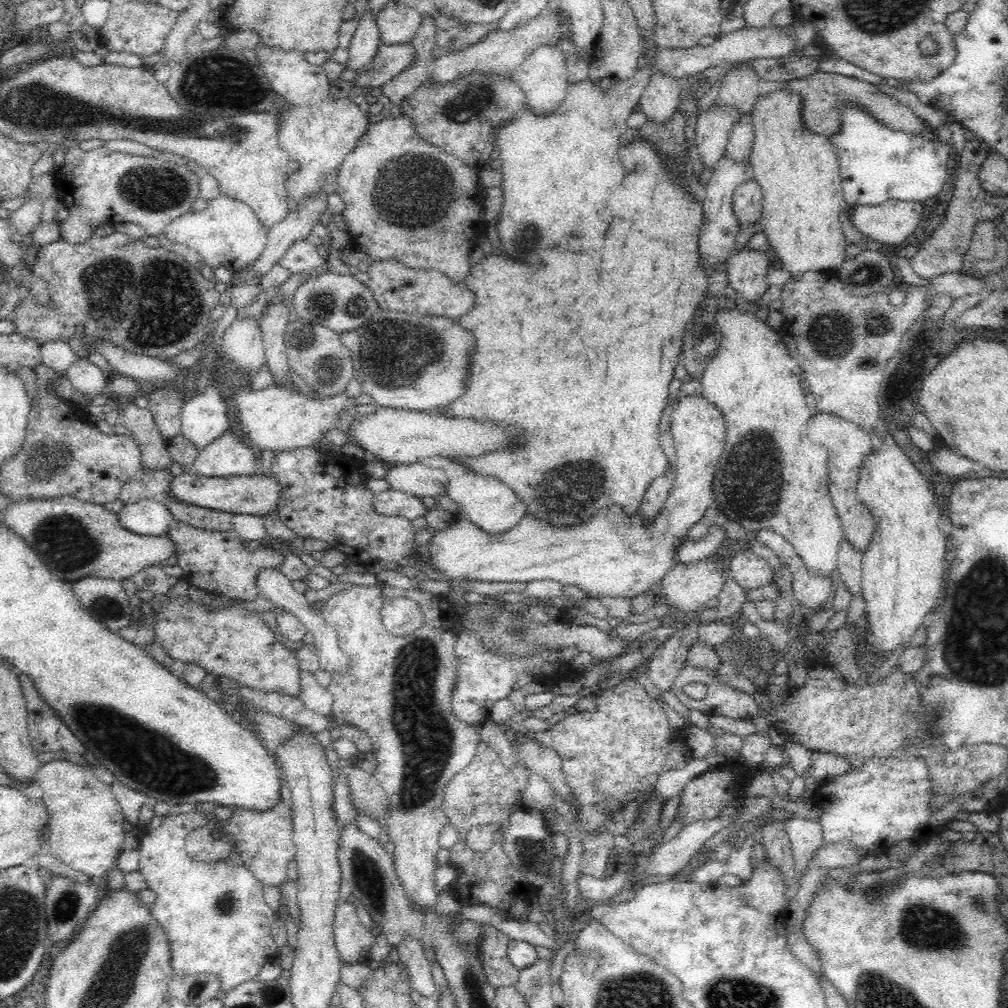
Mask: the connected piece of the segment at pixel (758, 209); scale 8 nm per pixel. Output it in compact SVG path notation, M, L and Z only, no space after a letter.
M753 177L745 180L734 191L733 209L740 225L751 225L761 220L763 192Z

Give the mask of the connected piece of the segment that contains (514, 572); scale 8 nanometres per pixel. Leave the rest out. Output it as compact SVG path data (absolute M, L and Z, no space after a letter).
M680 395L679 401L674 405L674 408L670 416L671 422L671 432L673 434L673 441L675 444L677 466L675 480L664 502L664 508L659 512L657 518L654 521L646 521L640 512L636 512L632 517L626 517L624 513L624 508L619 504L612 504L610 508L606 510L600 510L594 518L590 518L588 522L584 524L574 524L574 526L560 527L552 526L552 524L546 524L542 520L536 520L536 518L530 518L530 516L524 516L520 522L516 524L515 528L509 529L502 534L490 534L484 533L482 529L476 527L476 525L470 523L468 519L456 518L449 528L445 530L440 530L437 534L434 534L431 538L430 544L428 544L428 558L431 558L431 564L434 564L438 572L445 574L445 579L470 579L472 581L482 581L482 582L530 582L531 580L556 580L562 585L572 585L578 587L581 591L584 591L588 597L598 599L599 597L610 596L610 597L636 597L640 594L645 594L649 590L650 586L655 583L661 582L662 578L666 576L666 573L675 565L677 561L676 549L682 541L688 540L686 538L688 530L692 529L694 524L698 521L703 521L704 514L708 511L708 507L714 503L714 488L713 480L716 476L716 471L718 468L718 462L720 462L720 456L723 453L725 445L726 436L726 421L724 420L724 415L720 409L712 405L710 401L706 400L702 395L695 396L685 396Z

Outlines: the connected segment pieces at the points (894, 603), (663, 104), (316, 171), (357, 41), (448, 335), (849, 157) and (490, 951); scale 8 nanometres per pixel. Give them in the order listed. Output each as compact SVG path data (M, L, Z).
M882 434L874 450L865 459L859 471L857 496L876 520L875 530L868 548L863 552L861 568L861 594L864 597L868 622L866 646L872 658L885 661L894 650L910 647L910 638L918 627L929 621L933 609L940 602L940 590L944 582L944 552L946 535L938 528L940 508L925 476L918 471L912 460L896 445L892 436Z
M654 70L641 99L638 109L654 122L667 122L680 110L681 92L676 78Z
M258 44L256 50L258 67L264 71L272 91L284 99L285 104L273 112L279 118L277 142L291 160L298 162L298 170L289 172L285 189L298 202L312 198L323 190L323 178L336 172L356 141L369 127L367 114L349 98L337 98L331 94L331 82L321 65L308 63L304 54L296 49L282 51Z
M370 11L362 16L357 28L348 48L349 59L344 65L345 70L360 71L368 66L382 44L377 18L370 15Z
M380 309L365 326L339 333L342 344L351 352L353 376L361 384L362 393L374 398L374 404L382 408L407 408L431 411L446 407L466 390L471 350L475 347L474 336L466 332L456 319L445 316L422 316L388 309Z
M858 106L846 108L839 119L841 120L839 133L830 135L829 140L835 146L838 157L845 204L876 206L890 199L925 201L936 196L945 186L944 183L951 179L952 156L941 143L929 142L928 139L920 138L920 135L892 130Z
M483 924L483 940L481 948L481 960L488 983L495 990L500 987L509 987L516 984L520 978L520 970L516 969L508 959L508 942L510 938L494 929L491 924Z

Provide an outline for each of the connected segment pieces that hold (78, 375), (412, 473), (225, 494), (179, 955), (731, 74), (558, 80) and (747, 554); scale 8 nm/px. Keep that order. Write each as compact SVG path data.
M76 357L68 367L66 376L76 388L76 392L104 397L104 384L108 381L107 372L87 358Z
M400 464L388 470L386 481L394 491L415 492L420 497L446 494L448 476L441 468L427 468L424 464Z
M256 472L249 476L204 477L191 473L182 473L172 478L170 493L174 499L202 508L212 508L221 512L234 514L252 514L263 518L278 510L277 504L282 500L282 491L274 475L264 476Z
M186 807L176 815L154 816L146 824L146 834L140 838L139 867L147 888L156 892L156 900L150 905L152 916L166 931L166 941L172 955L172 971L175 975L212 973L220 977L220 995L236 986L257 979L261 969L276 959L278 946L272 937L271 925L277 917L266 901L264 886L243 863L241 855L232 851L226 860L195 861L185 849L187 834L209 822L204 808Z
M742 60L742 62L732 64L732 68L728 70L721 80L721 85L715 98L716 105L720 105L720 107L723 105L735 107L740 113L749 113L755 106L755 102L760 94L758 92L760 78L754 68L747 66L748 61Z
M540 46L532 51L523 63L511 74L513 80L525 94L526 104L538 117L554 113L562 104L569 82L564 53L557 46Z
M752 550L736 553L728 569L730 577L746 592L770 584L774 575L766 560Z

